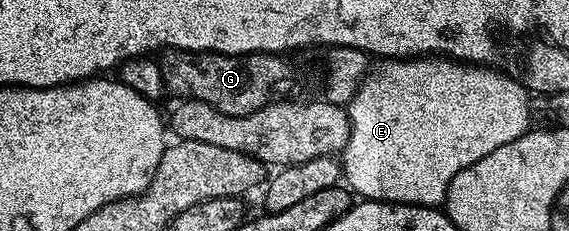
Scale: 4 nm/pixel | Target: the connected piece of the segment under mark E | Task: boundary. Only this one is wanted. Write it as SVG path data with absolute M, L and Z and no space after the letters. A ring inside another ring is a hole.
M448 56L394 58L378 61L370 69L361 85L357 87L357 94L353 101L348 103L347 113L349 115L349 139L343 151L343 178L346 183L349 181L347 183L348 189L354 195L361 194L357 196L362 199L374 202L403 202L406 206L432 206L437 208L444 203L449 182L459 171L475 164L475 160L483 160L483 156L495 152L495 148L503 148L503 144L511 144L511 140L526 134L531 126L531 123L529 123L529 114L531 118L531 94L516 78L484 64L459 62Z

